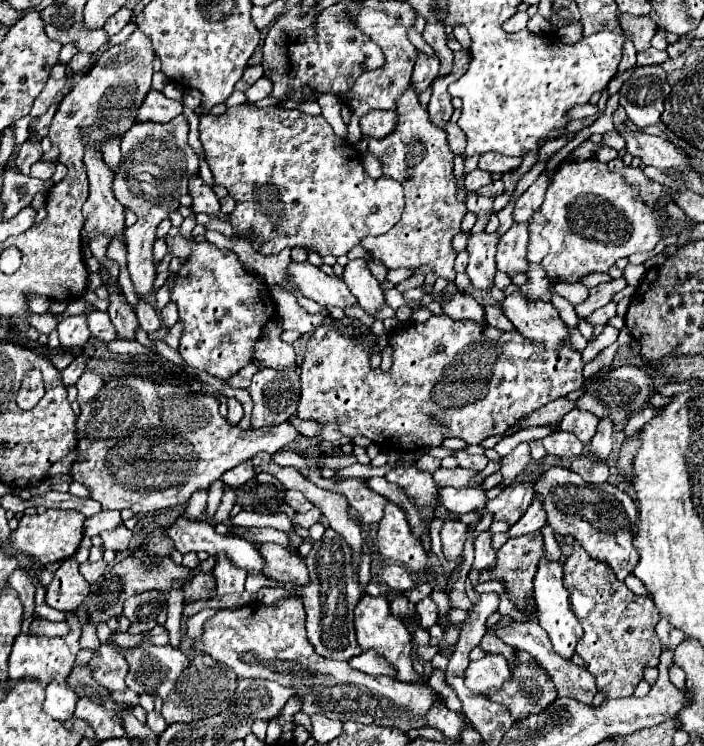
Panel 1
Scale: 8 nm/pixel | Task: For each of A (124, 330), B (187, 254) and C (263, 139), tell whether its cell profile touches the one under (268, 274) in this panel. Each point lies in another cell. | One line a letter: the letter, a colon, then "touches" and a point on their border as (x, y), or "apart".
A: apart
B: touches (239, 262)
C: touches (274, 253)

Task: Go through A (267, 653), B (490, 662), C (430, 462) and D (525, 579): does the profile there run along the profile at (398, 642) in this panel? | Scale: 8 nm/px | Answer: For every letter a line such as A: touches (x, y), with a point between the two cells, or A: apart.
A: touches (408, 681)
B: apart
C: apart
D: apart

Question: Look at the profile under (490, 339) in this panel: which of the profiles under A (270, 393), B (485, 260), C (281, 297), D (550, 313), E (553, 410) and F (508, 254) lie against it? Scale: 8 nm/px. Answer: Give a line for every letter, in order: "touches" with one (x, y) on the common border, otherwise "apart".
A: touches (300, 390)
B: apart
C: touches (316, 327)
D: touches (539, 343)
E: touches (541, 408)
F: apart

